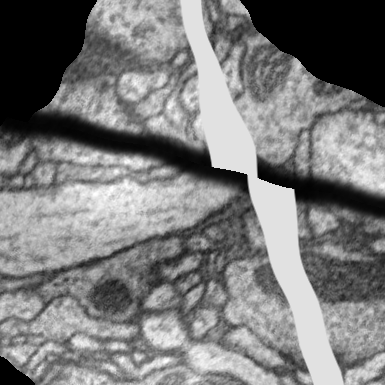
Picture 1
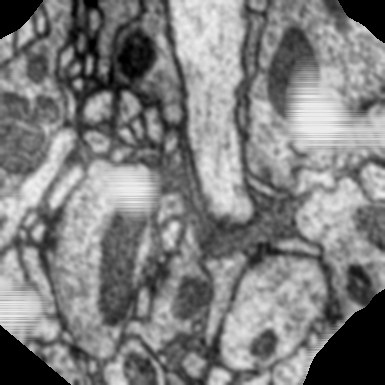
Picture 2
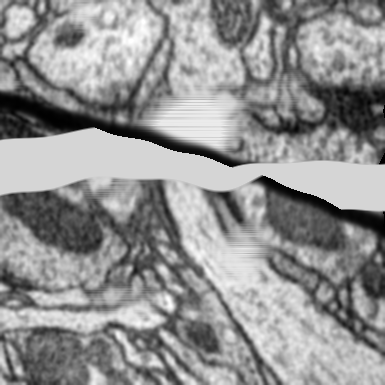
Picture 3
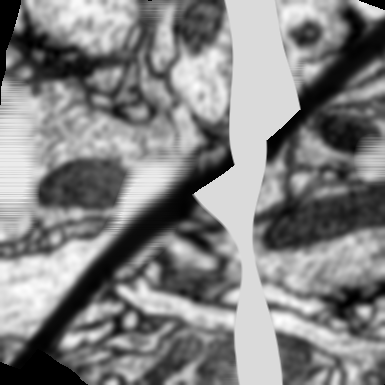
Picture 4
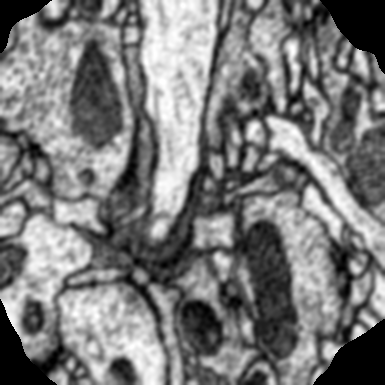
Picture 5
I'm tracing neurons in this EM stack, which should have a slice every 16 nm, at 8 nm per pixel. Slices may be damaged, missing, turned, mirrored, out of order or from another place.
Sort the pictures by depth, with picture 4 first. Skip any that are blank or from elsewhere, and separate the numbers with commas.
4, 5, 3, 1, 2

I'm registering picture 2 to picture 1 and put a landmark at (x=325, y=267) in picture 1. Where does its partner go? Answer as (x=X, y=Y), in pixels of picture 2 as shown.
(x=131, y=238)

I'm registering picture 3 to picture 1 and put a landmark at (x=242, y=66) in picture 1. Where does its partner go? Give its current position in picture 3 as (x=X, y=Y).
(x=254, y=32)

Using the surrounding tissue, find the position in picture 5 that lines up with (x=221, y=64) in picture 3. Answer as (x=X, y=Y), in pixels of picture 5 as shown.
(x=42, y=238)

